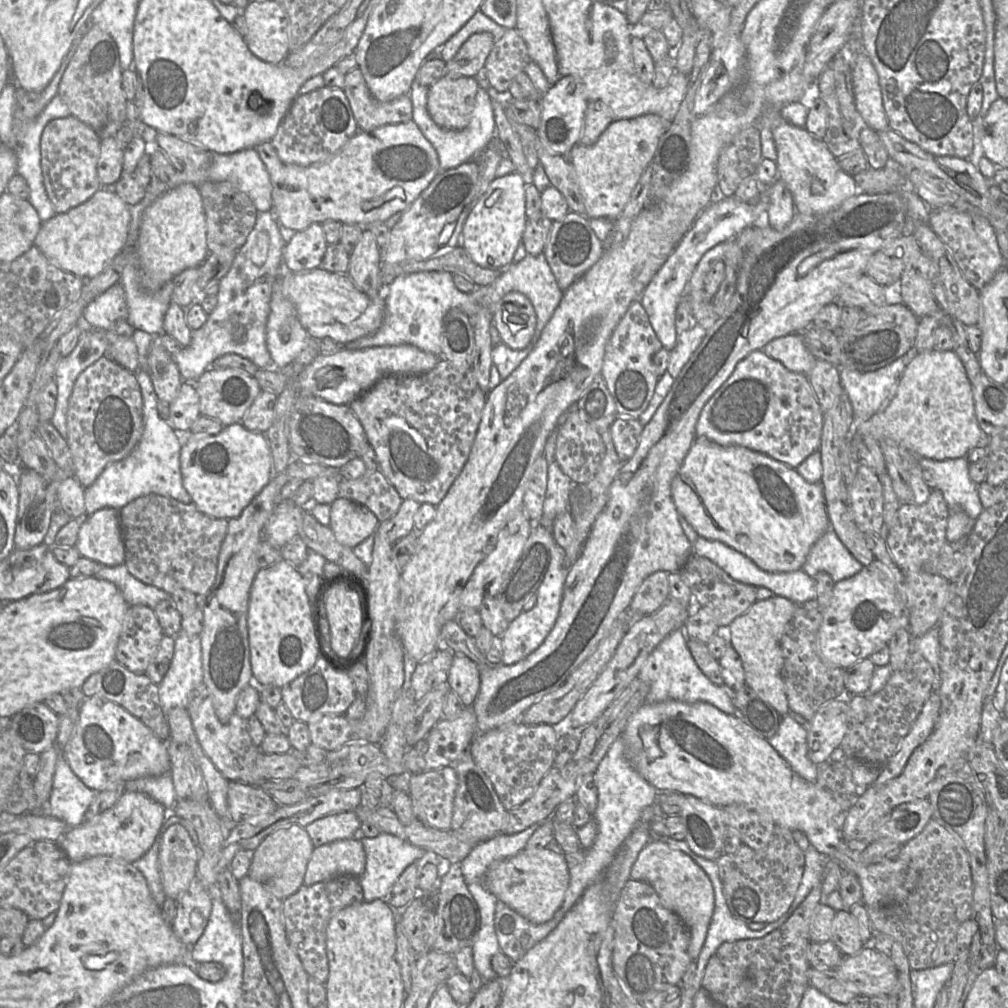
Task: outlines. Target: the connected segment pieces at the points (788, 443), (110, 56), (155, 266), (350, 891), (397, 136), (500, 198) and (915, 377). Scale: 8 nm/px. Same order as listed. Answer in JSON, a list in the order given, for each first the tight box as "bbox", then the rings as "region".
[{"bbox":[695,350,824,468],"region":[[[755,350],[742,359],[729,378],[704,405],[695,433],[722,446],[738,445],[757,451],[797,468],[809,455],[820,450],[824,413],[805,374],[788,370],[780,361]]]},{"bbox":[58,26,127,137],"region":[[[88,26],[60,80],[58,94],[69,108],[71,115],[90,126],[100,137],[115,136],[116,132],[126,124],[127,99],[122,88],[122,72],[119,50],[114,39],[98,26]]]},{"bbox":[137,183,209,290],"region":[[[192,183],[176,186],[149,205],[143,213],[137,239],[142,284],[157,290],[188,268],[200,266],[209,255],[207,225],[199,187]]]},{"bbox":[282,875,364,983],"region":[[[341,875],[313,885],[303,884],[297,892],[282,901],[282,914],[288,941],[300,958],[308,975],[320,983],[325,983],[329,975],[326,949],[327,928],[331,918],[340,910],[364,901],[359,879],[355,876]]]},{"bbox":[255,120,439,236],"region":[[[413,120],[398,124],[383,125],[369,131],[358,130],[348,140],[348,142],[332,157],[323,162],[315,163],[309,166],[300,166],[296,164],[287,164],[282,162],[279,159],[277,152],[270,141],[262,142],[255,147],[255,150],[259,154],[261,161],[266,166],[270,177],[272,185],[272,210],[276,216],[279,225],[282,227],[282,229],[284,229],[284,231],[286,231],[287,236],[288,233],[295,233],[304,230],[312,224],[323,224],[324,222],[330,220],[338,221],[342,224],[356,224],[364,227],[375,221],[385,222],[393,214],[397,212],[404,212],[429,186],[432,180],[439,174],[439,160],[437,152],[432,144],[425,138],[420,128]]]},{"bbox":[461,172,527,270],"region":[[[518,172],[495,178],[467,216],[461,234],[461,247],[479,266],[504,270],[513,263],[522,241],[527,217],[525,214],[526,184]]]},{"bbox":[850,349,989,460],"region":[[[938,349],[918,353],[911,360],[900,377],[896,391],[887,406],[866,421],[852,422],[850,435],[855,433],[870,436],[876,441],[892,439],[899,447],[907,449],[917,457],[933,460],[966,457],[973,448],[979,445],[986,447],[989,439],[978,425],[972,385],[959,356],[954,350]]]}]

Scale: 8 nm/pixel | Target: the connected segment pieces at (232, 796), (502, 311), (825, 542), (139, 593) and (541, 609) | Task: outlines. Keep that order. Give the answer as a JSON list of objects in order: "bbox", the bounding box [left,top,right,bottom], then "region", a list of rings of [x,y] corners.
[{"bbox":[227,781,278,823],"region":[[[238,781],[229,782],[227,803],[234,823],[259,820],[278,806],[259,786]]]},{"bbox":[493,292,536,349],"region":[[[509,292],[496,304],[493,313],[501,341],[512,349],[528,346],[536,329],[536,313],[531,301],[520,292]]]},{"bbox":[802,528,863,583],"region":[[[832,528],[815,542],[802,566],[802,570],[809,576],[814,577],[824,571],[835,583],[856,575],[863,568]]]},{"bbox":[94,564,171,609],"region":[[[125,564],[99,566],[94,576],[116,585],[129,606],[145,605],[153,609],[160,601],[171,598],[164,590],[135,578]]]},{"bbox":[502,543,568,665],"region":[[[556,543],[552,548],[550,565],[542,583],[536,591],[536,605],[529,611],[523,611],[517,618],[509,623],[502,634],[502,664],[512,665],[526,658],[543,643],[550,633],[559,615],[568,569],[565,549]]]}]

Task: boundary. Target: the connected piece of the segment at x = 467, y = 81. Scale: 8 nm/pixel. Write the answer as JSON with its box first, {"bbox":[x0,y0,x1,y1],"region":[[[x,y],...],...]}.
{"bbox":[427,75,479,129],"region":[[[444,75],[428,88],[427,111],[430,117],[444,129],[464,129],[470,122],[479,87],[475,77],[452,79]]]}

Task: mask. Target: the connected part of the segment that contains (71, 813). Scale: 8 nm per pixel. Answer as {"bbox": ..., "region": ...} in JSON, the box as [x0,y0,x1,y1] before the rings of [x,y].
{"bbox":[46,755,98,827],"region":[[[64,755],[56,763],[52,789],[46,805],[46,813],[59,818],[69,827],[85,821],[85,812],[98,791],[87,787],[72,771]]]}

